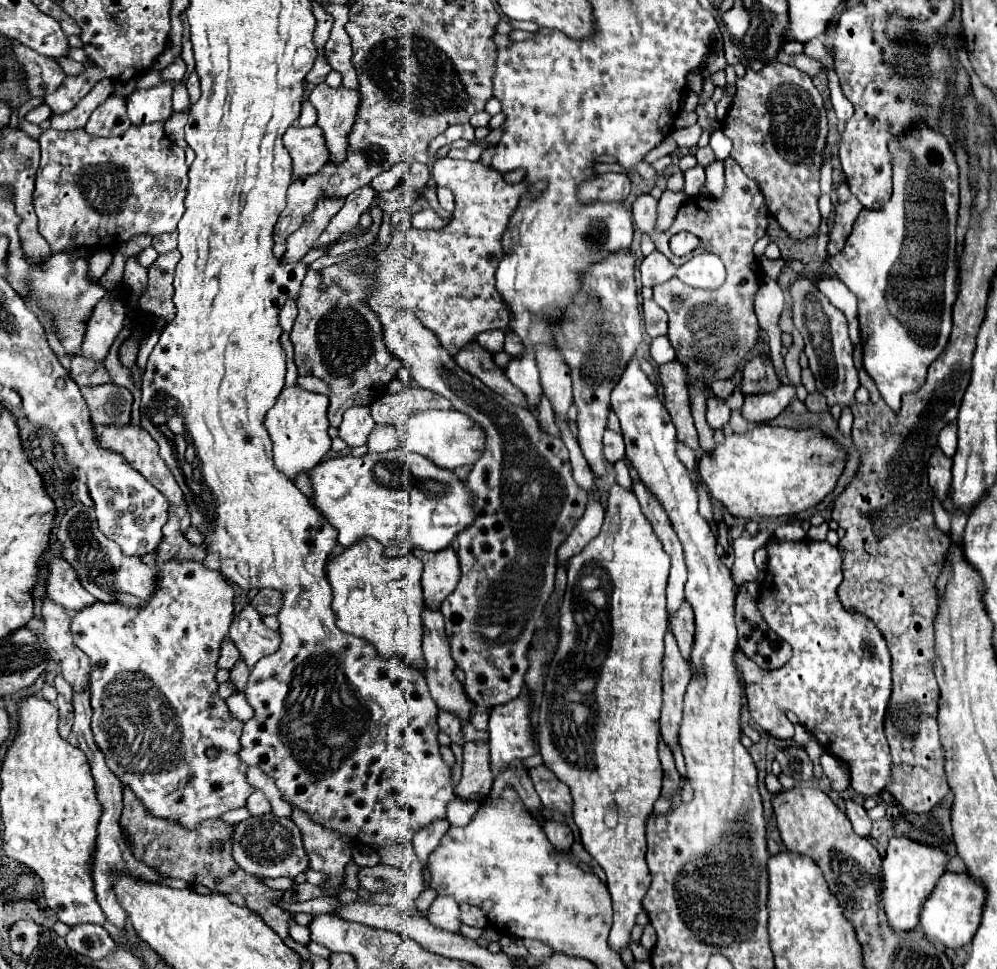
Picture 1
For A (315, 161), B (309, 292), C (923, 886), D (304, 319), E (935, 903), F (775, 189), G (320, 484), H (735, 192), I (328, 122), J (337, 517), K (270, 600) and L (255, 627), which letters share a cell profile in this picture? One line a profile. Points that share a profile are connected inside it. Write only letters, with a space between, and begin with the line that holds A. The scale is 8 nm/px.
A
B D
C
E
F
G J
H
I
K
L

